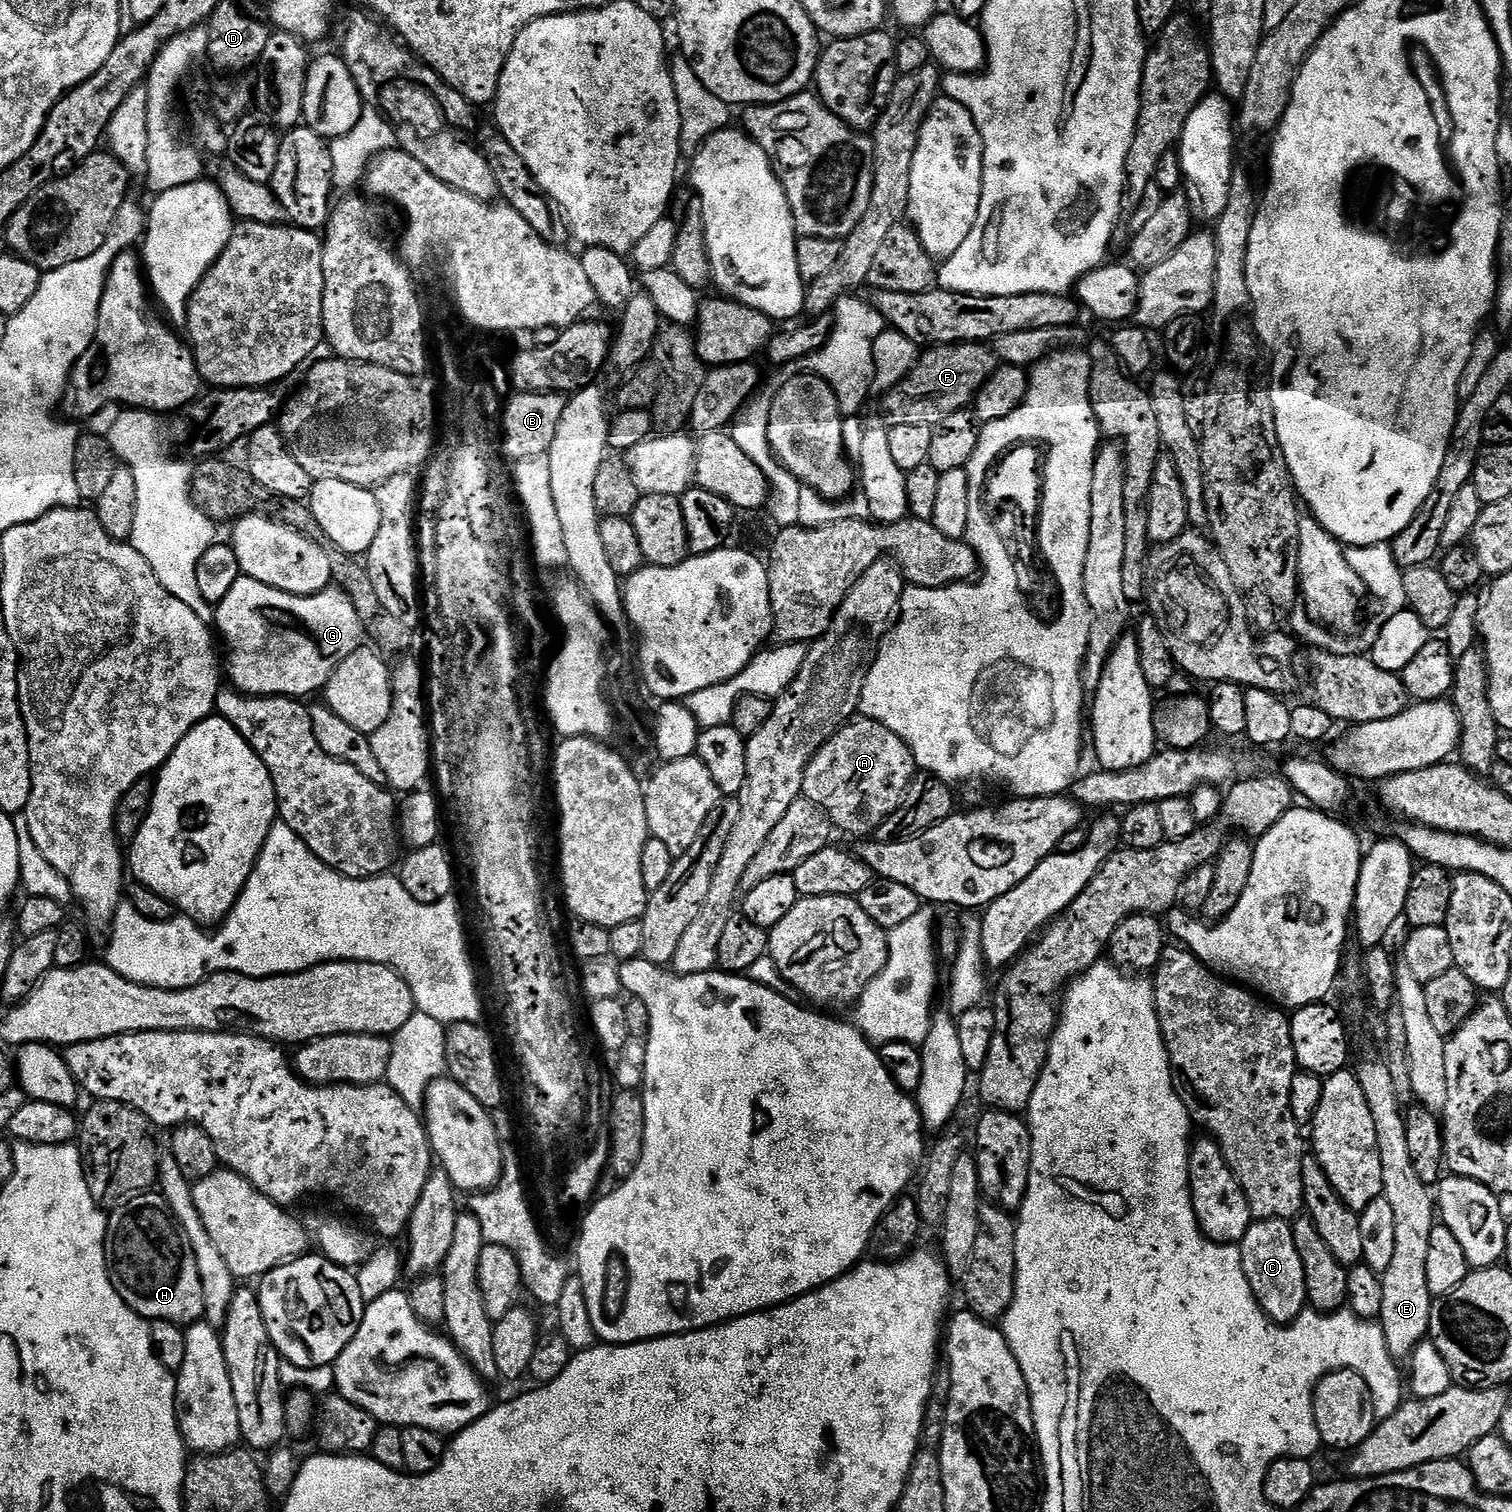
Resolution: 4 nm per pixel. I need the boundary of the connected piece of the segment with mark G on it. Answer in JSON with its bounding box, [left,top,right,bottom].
[215,575,366,698]

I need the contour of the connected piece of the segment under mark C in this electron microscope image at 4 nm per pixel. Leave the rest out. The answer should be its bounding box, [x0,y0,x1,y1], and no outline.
[1239,1220,1306,1324]

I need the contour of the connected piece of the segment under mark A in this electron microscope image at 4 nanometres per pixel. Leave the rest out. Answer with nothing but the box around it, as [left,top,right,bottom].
[802,718,917,838]

